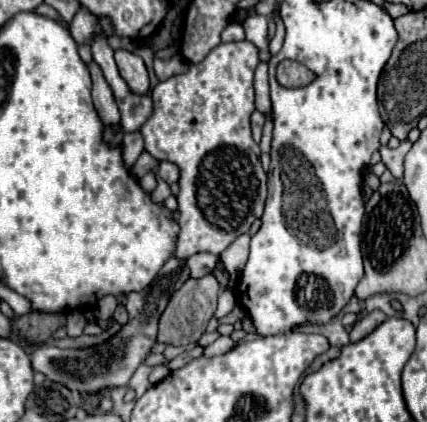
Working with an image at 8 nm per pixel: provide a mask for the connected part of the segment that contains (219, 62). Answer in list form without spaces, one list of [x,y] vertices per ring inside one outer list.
[[[243,40],[243,42],[229,42],[229,44],[219,44],[217,48],[213,48],[205,60],[201,62],[201,66],[191,66],[189,72],[185,74],[179,74],[179,76],[173,76],[165,82],[159,82],[153,90],[151,90],[151,98],[153,98],[153,116],[143,124],[141,132],[143,132],[143,138],[145,138],[145,150],[155,156],[157,160],[169,160],[173,164],[177,164],[181,168],[181,178],[179,178],[179,186],[181,186],[181,192],[177,194],[177,202],[179,202],[179,226],[181,226],[181,232],[179,232],[179,238],[177,238],[177,252],[175,256],[177,258],[189,258],[193,254],[199,254],[199,252],[211,252],[211,254],[221,254],[237,236],[245,234],[251,224],[261,218],[263,214],[263,206],[265,206],[265,198],[267,198],[267,174],[265,170],[261,168],[261,162],[259,162],[259,156],[261,156],[261,150],[259,150],[259,144],[253,140],[251,136],[251,126],[249,126],[249,116],[253,114],[255,110],[255,92],[253,92],[253,72],[259,64],[259,50]]]

